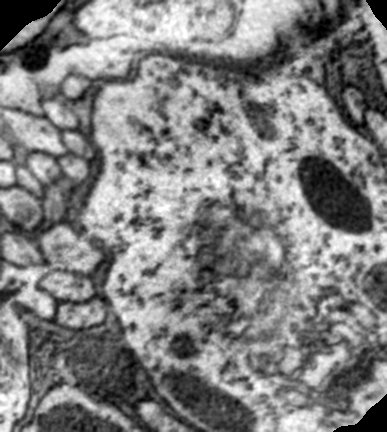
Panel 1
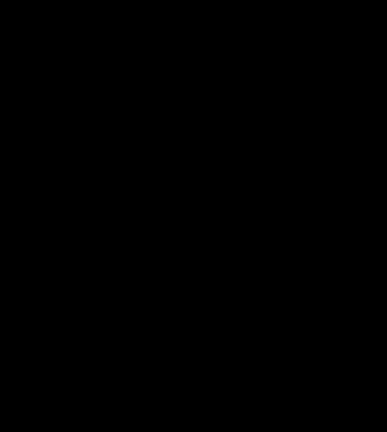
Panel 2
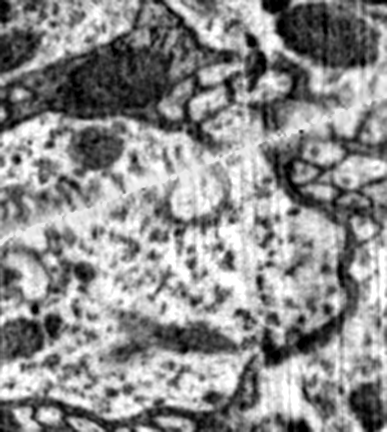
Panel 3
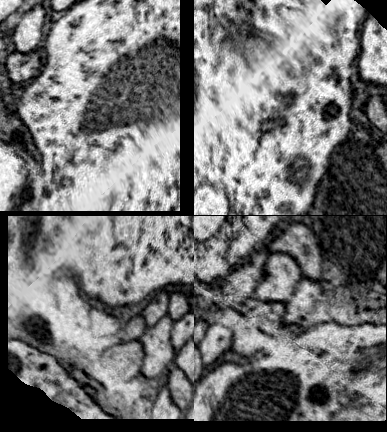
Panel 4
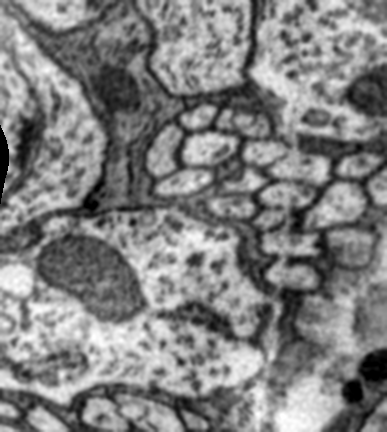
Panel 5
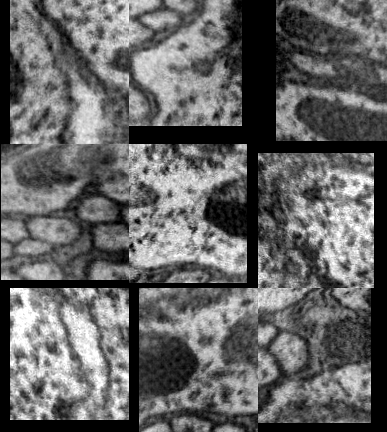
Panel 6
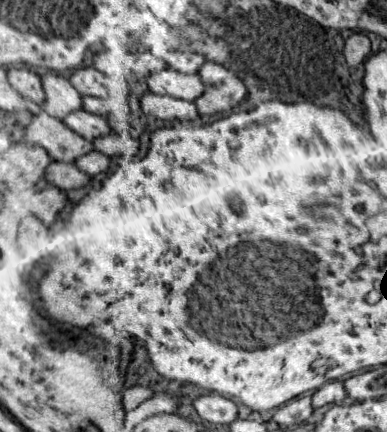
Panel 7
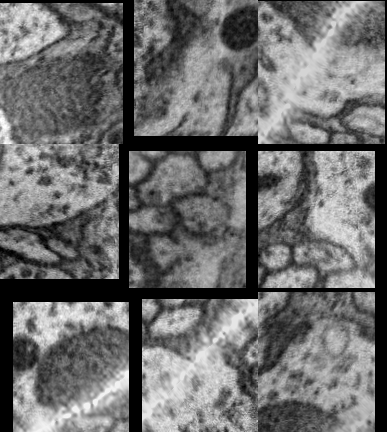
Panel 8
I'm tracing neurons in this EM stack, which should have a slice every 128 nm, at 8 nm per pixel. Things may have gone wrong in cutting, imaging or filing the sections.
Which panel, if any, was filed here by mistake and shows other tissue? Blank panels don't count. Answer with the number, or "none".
none

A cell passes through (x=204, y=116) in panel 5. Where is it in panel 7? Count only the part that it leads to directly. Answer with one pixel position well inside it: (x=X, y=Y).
(x=188, y=64)

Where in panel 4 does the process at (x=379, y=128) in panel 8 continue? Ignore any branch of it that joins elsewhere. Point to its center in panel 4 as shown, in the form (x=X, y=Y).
(x=21, y=66)

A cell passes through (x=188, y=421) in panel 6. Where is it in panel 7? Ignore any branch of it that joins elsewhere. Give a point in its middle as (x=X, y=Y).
(x=330, y=393)

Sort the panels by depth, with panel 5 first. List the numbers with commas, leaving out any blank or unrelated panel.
5, 8, 7, 4, 3, 1, 6

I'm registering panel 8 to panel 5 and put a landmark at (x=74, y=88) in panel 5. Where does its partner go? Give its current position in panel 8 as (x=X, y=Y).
(x=6, y=102)

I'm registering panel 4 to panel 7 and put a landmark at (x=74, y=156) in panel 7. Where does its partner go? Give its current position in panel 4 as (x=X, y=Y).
(x=155, y=316)

